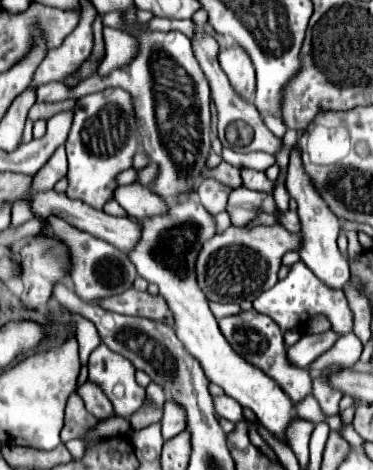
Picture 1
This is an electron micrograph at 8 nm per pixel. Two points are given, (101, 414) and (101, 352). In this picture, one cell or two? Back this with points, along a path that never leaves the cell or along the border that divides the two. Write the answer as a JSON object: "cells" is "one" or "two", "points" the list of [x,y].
{"cells":"two","points":[[89,379],[99,384],[99,387],[102,387],[107,399],[110,399],[112,403],[115,416]]}

